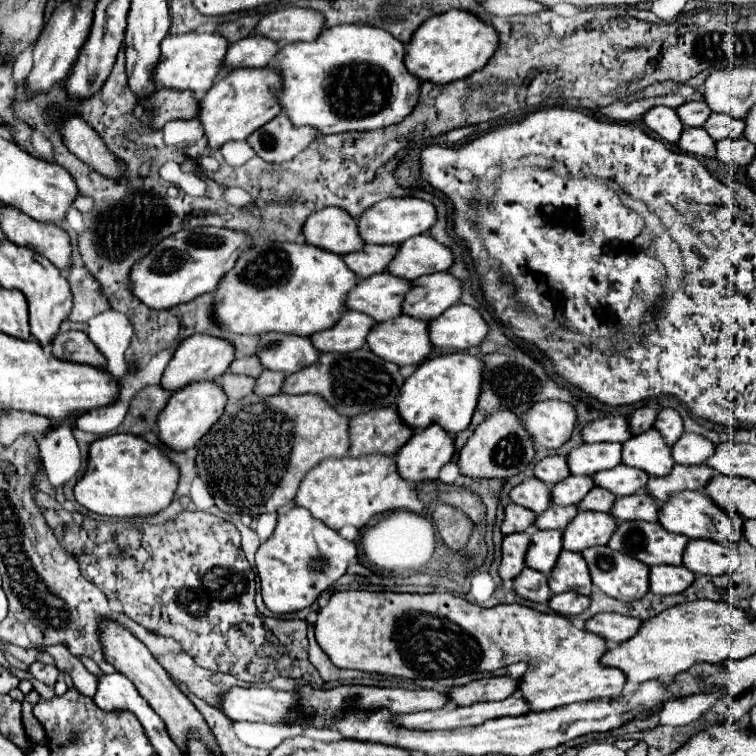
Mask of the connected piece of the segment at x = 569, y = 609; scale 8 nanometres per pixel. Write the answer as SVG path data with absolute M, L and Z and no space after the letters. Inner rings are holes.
M564 592L564 594L554 594L548 600L548 606L552 612L568 616L568 614L580 614L584 608L588 608L588 596L576 594L576 592Z

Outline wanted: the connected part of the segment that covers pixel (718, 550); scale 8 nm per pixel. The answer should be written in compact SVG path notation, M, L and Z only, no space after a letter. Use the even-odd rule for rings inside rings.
M690 540L684 548L682 564L694 574L722 576L740 566L740 556L736 550L714 540Z

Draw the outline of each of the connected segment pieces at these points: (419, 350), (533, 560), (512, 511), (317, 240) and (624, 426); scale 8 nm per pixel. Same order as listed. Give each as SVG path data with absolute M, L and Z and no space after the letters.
M408 316L374 324L366 336L366 346L382 360L398 366L420 364L432 350L428 348L428 336L424 336L424 324L408 320Z
M536 530L526 552L526 566L542 574L548 574L554 568L562 550L560 534L560 530Z
M508 504L504 508L504 522L500 526L500 532L506 536L506 534L512 534L512 532L530 530L534 518L536 518L536 514L528 512L528 508L520 508L516 504Z
M324 208L308 216L302 226L306 244L328 250L332 254L348 254L360 250L360 236L356 236L356 220L342 208Z
M604 416L582 428L582 442L626 442L630 438L628 420L624 416Z

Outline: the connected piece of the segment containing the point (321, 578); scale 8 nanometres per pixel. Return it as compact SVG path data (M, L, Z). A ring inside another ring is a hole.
M290 508L280 516L272 536L256 552L256 570L266 608L274 614L290 614L312 606L346 572L352 556L356 556L354 542L344 540L332 528L324 528L306 508Z

